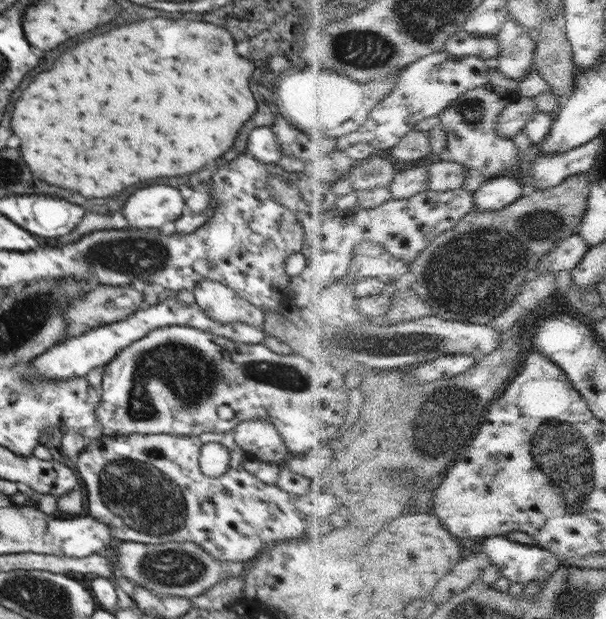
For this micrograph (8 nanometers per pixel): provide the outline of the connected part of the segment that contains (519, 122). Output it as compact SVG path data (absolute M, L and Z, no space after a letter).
M523 96L513 101L502 112L500 116L498 133L505 138L515 138L517 134L521 134L528 122L538 110L538 102L536 97Z

